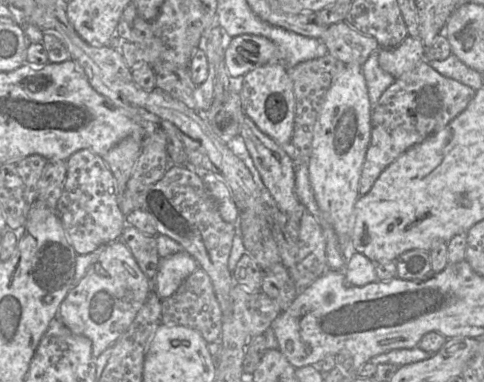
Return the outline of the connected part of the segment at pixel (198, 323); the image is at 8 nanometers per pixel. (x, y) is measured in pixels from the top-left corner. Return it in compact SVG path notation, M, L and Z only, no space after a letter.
M197 268L168 298L162 300L161 321L167 325L181 325L198 331L207 343L220 341L222 312L209 275Z

